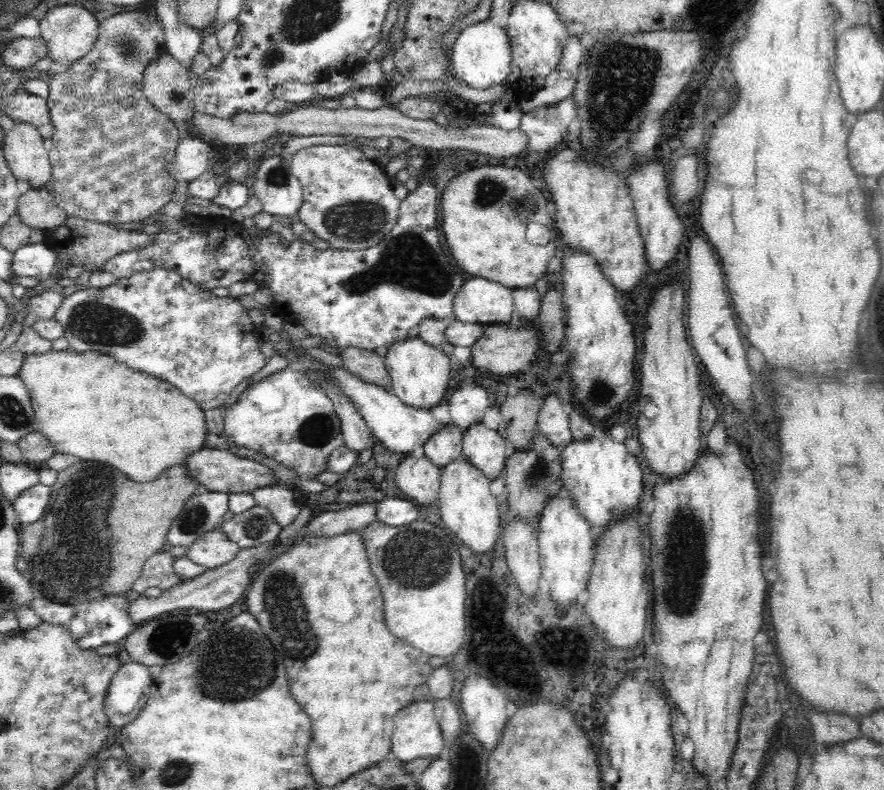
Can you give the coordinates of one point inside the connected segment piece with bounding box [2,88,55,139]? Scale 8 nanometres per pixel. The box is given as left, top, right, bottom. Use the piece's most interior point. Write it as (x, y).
(22, 106)

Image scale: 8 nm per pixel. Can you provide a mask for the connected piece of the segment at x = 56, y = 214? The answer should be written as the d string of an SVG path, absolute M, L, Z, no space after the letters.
M46 187L31 188L20 195L17 212L26 226L41 231L64 224L64 220L69 216L56 204L53 194Z

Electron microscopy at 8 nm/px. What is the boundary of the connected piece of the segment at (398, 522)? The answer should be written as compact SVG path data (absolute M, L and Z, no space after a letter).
M385 498L377 503L377 520L388 526L404 526L420 518L420 506L409 498Z

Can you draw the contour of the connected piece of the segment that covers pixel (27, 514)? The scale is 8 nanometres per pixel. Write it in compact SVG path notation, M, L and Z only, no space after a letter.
M42 483L25 490L11 504L18 522L29 525L43 517L51 499L51 487Z

